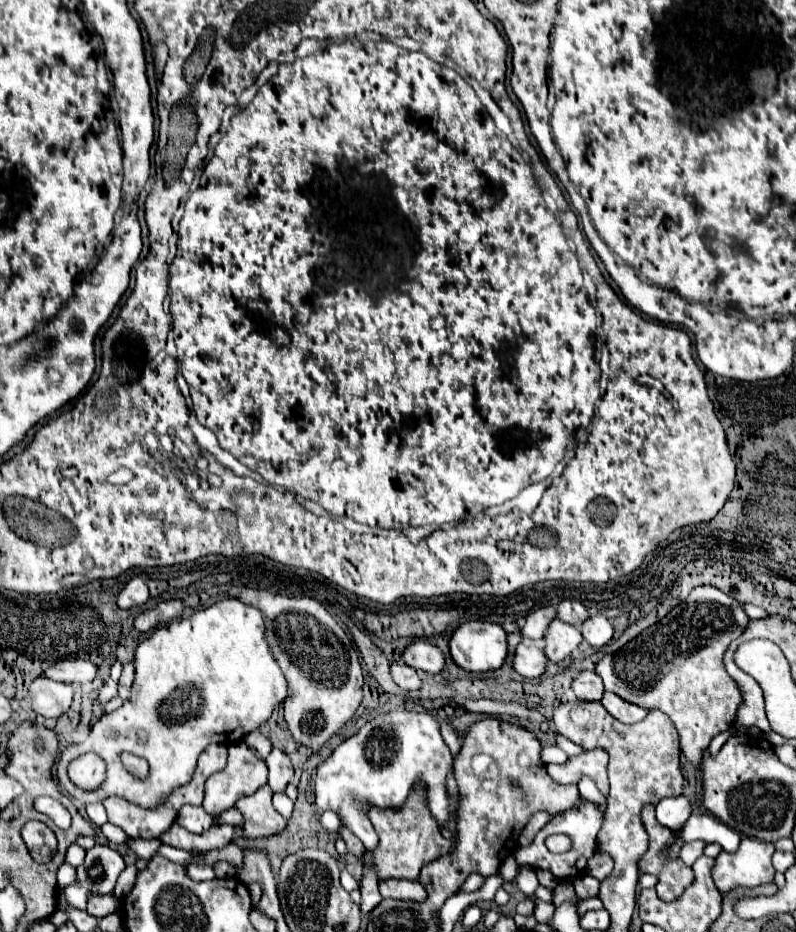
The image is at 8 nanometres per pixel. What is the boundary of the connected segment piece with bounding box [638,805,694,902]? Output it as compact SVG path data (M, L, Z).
M646 805L642 809L642 823L648 831L650 845L646 855L642 855L642 859L638 861L638 871L654 875L658 879L656 891L660 899L670 902L682 895L686 885L694 881L694 871L686 867L680 859L670 859L668 849L678 839L678 833L656 823L654 805Z

